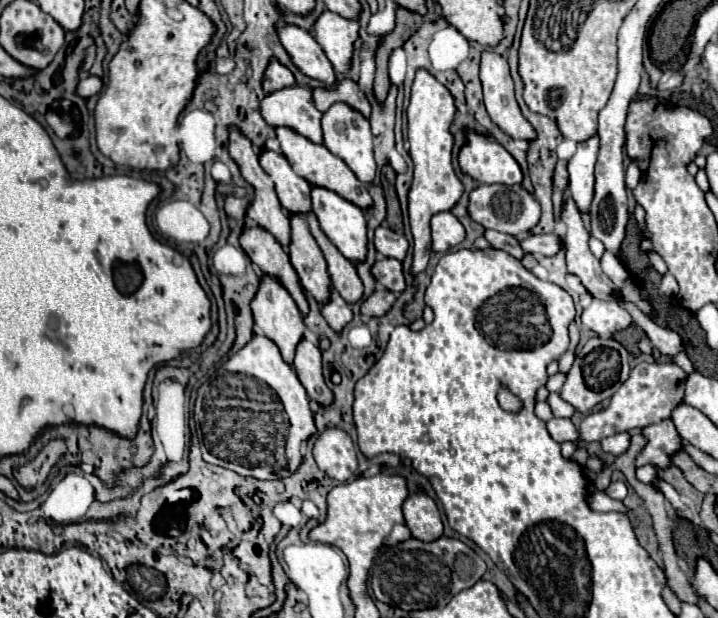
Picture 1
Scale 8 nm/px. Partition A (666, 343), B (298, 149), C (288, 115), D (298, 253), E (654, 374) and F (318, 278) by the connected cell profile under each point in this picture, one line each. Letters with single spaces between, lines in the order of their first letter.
A
B
C
D F
E

